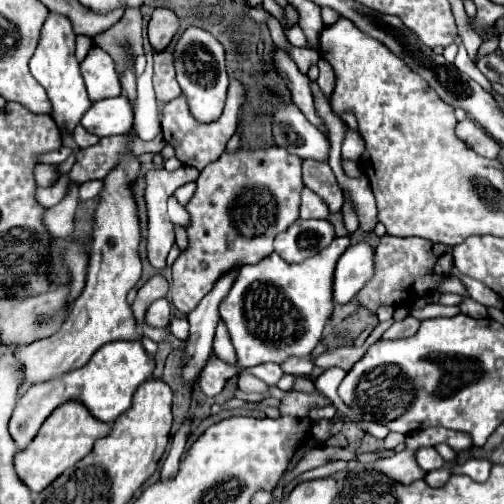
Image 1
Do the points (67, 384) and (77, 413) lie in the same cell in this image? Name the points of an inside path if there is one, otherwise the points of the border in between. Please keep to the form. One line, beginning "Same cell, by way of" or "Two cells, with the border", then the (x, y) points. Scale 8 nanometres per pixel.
Two cells, with the border (18, 450), (24, 450), (31, 443), (43, 422), (65, 402), (79, 402), (97, 420), (111, 424)

